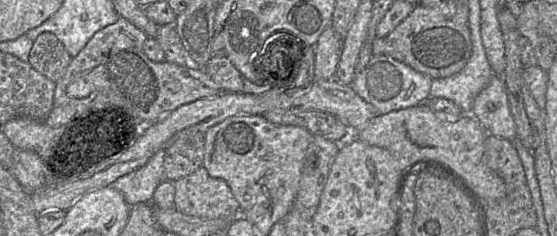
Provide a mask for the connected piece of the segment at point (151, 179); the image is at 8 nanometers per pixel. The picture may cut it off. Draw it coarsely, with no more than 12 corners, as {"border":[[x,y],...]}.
{"border":[[159,150],[143,167],[109,186],[122,193],[130,207],[151,203],[167,180]]}

